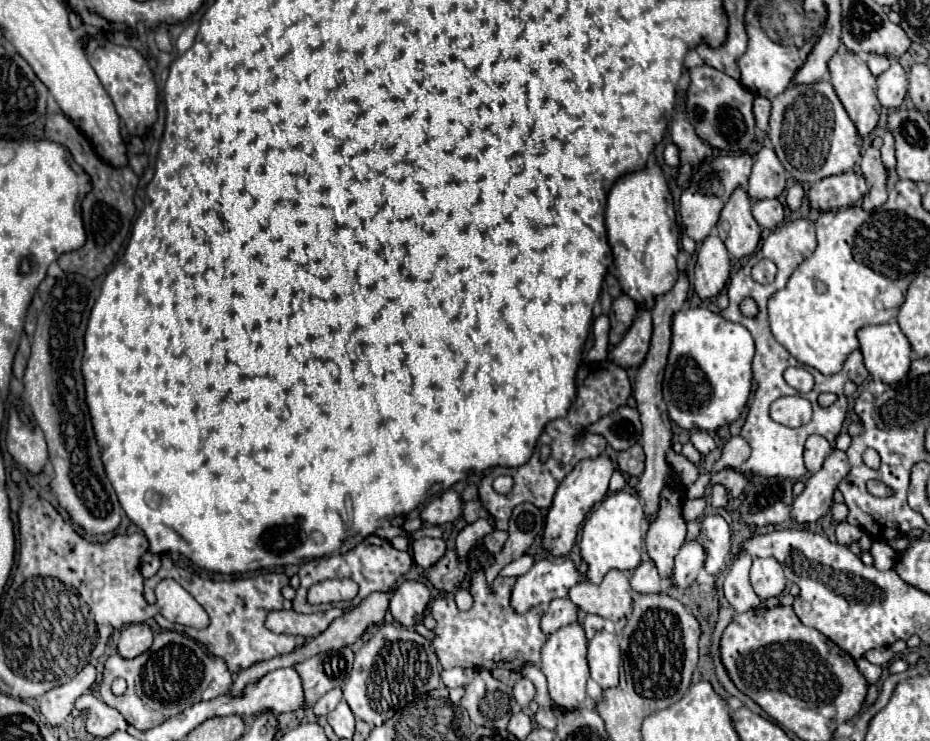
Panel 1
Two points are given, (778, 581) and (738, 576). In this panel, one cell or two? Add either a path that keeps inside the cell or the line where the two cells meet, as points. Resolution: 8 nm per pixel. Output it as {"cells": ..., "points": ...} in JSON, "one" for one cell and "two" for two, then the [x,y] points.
{"cells":"two","points":[[753,557],[753,562],[749,571],[749,579],[752,588],[754,589],[754,592],[756,592],[758,598],[761,598],[761,600]]}

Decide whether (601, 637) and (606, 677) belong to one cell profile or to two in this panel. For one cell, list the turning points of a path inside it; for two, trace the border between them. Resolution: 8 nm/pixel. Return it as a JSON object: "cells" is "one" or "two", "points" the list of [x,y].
{"cells":"one","points":[[609,657],[609,674]]}

